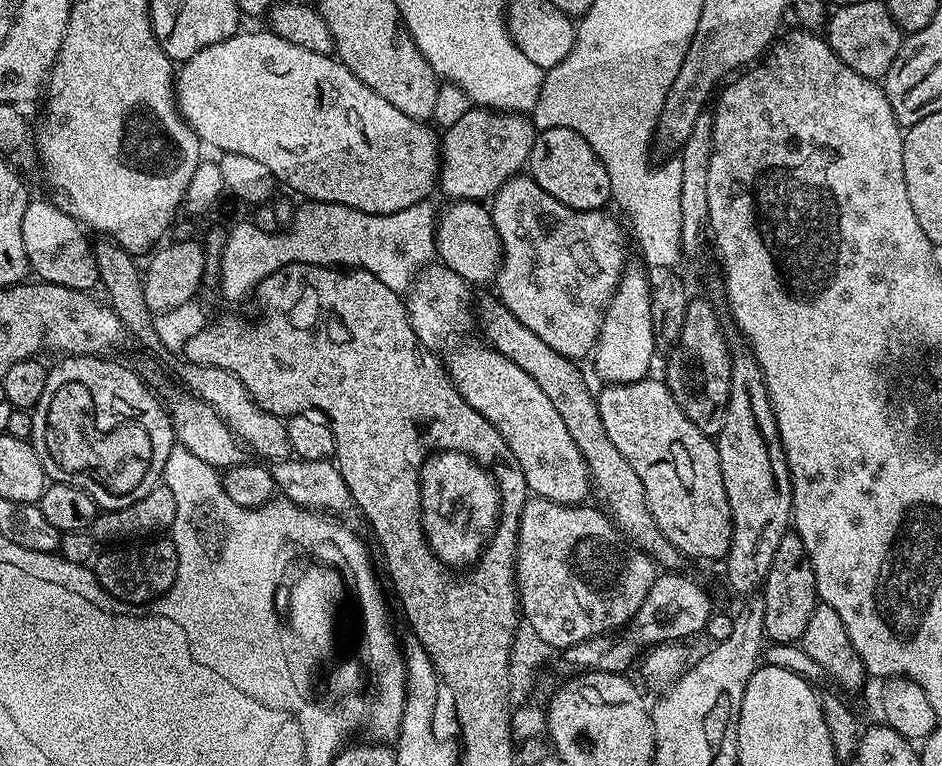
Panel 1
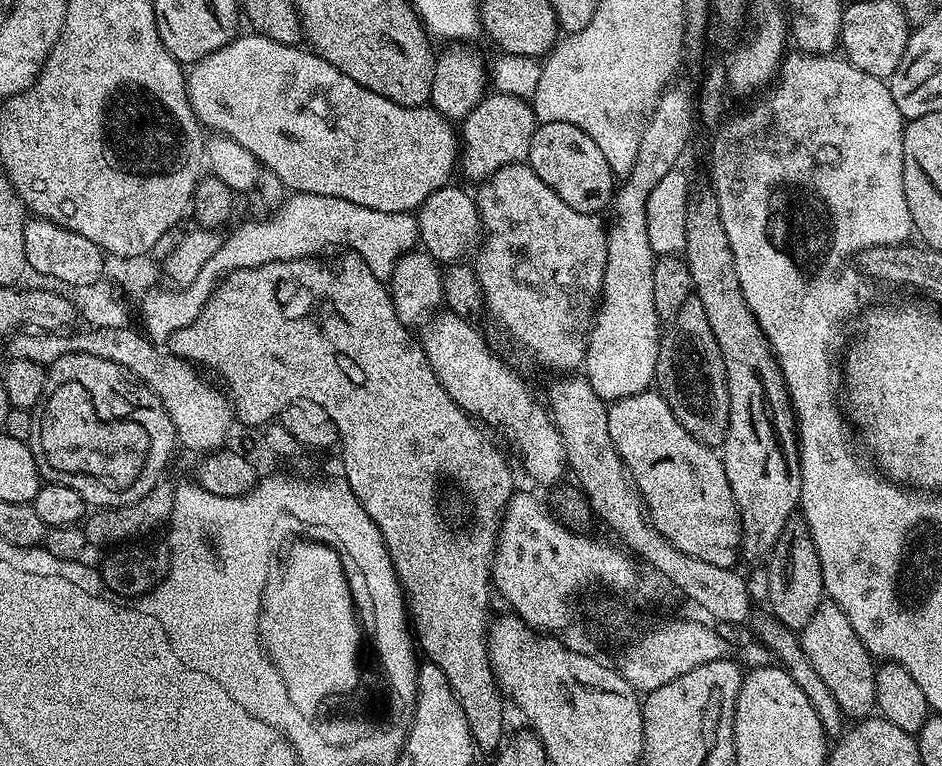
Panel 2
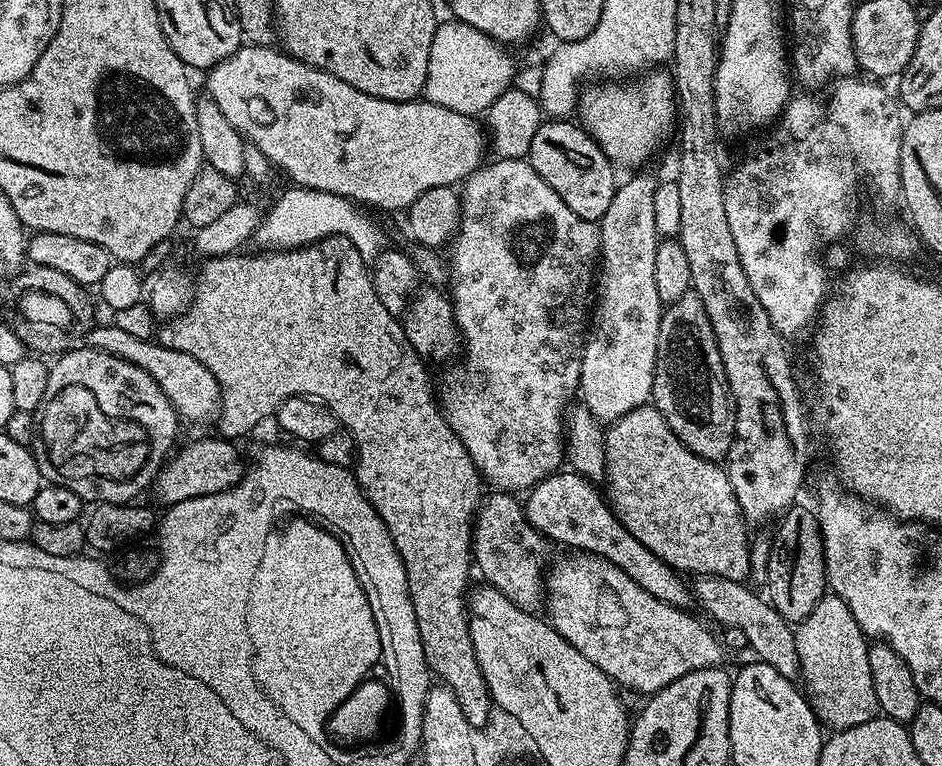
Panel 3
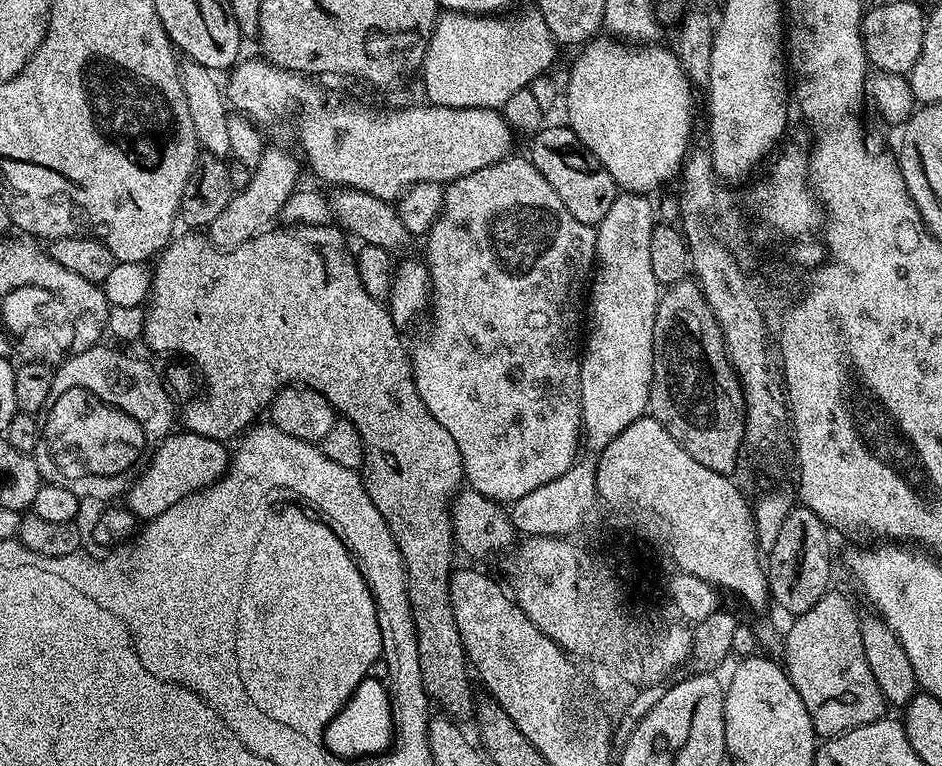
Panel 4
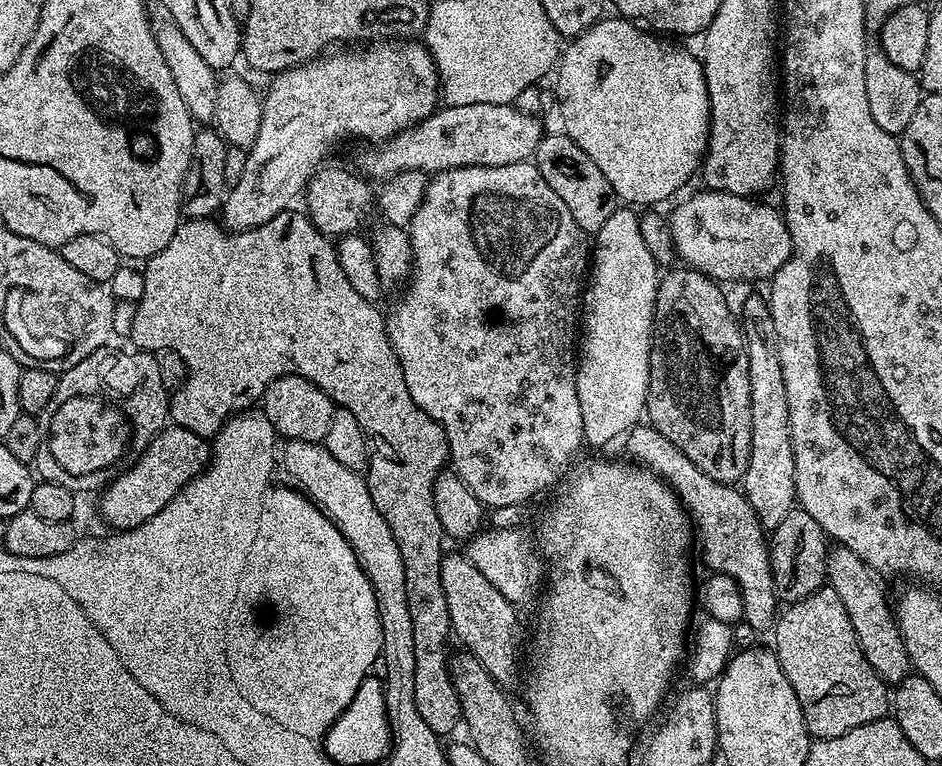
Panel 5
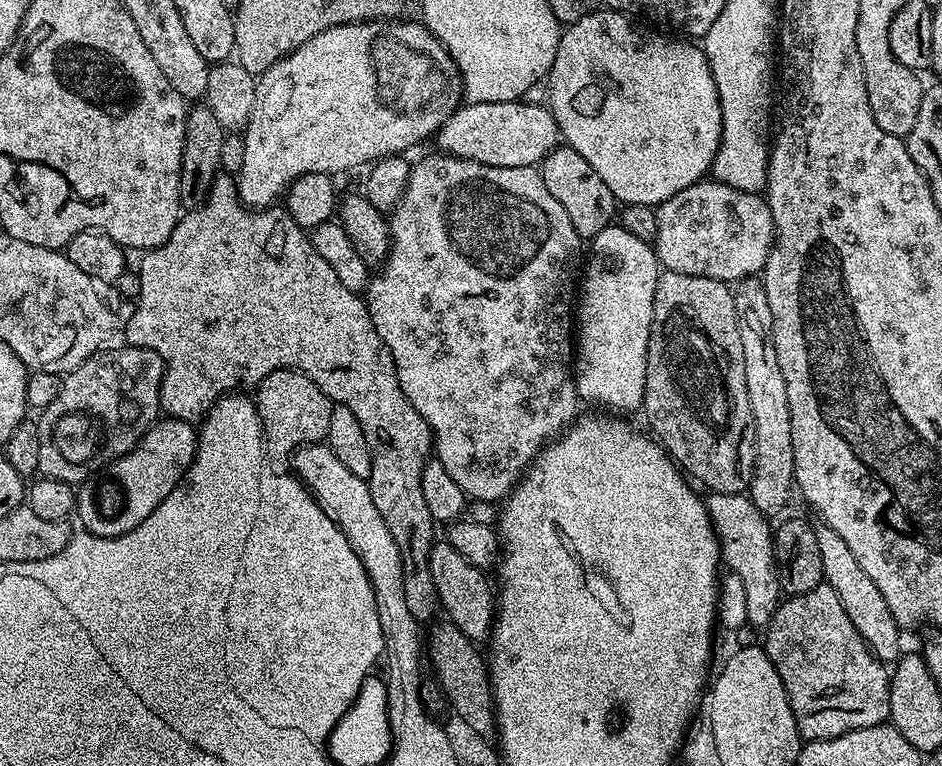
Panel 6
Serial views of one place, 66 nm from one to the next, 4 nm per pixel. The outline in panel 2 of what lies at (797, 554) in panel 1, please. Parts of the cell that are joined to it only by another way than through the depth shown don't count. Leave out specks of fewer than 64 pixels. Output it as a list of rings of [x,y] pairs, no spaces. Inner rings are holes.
[[[793,514],[786,526],[782,526],[782,534],[778,534],[778,542],[774,542],[766,567],[770,582],[767,607],[771,615],[782,622],[782,626],[803,630],[806,622],[810,622],[814,610],[818,610],[818,606],[826,598],[822,582],[822,562],[818,558],[818,550],[814,550],[814,538],[803,516]]]

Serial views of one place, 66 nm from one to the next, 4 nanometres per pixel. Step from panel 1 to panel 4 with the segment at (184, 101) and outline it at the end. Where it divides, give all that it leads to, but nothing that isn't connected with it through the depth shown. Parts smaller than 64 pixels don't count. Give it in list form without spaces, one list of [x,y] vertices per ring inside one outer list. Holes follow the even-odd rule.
[[[263,58],[241,59],[231,69],[230,75],[232,77],[226,80],[226,99],[237,113],[260,126],[292,120],[296,127],[299,155],[307,171],[309,168],[318,179],[325,180],[331,186],[366,190],[366,194],[374,194],[374,198],[399,201],[418,182],[438,182],[447,186],[466,174],[474,174],[474,170],[482,170],[499,160],[508,159],[513,151],[514,129],[505,120],[503,111],[495,108],[447,108],[421,102],[417,108],[400,108],[397,112],[388,112],[383,116],[372,108],[362,108],[356,100],[343,100],[319,88],[316,85],[319,83],[305,73],[287,72]]]

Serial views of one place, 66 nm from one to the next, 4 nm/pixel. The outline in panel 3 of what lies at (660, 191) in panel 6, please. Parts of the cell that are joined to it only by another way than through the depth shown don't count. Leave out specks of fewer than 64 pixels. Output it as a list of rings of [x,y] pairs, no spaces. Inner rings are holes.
[[[648,70],[639,77],[639,80],[640,84],[632,84],[629,86],[629,88],[596,88],[593,90],[593,92],[585,91],[578,101],[578,120],[579,123],[582,125],[584,131],[591,134],[592,139],[596,141],[596,145],[605,152],[609,160],[612,161],[613,165],[621,166],[620,164],[625,164],[626,167],[632,168],[628,170],[636,170],[639,169],[641,166],[644,166],[639,166],[639,164],[646,163],[647,160],[655,154],[656,147],[658,147],[660,144],[660,139],[662,139],[663,136],[666,135],[668,132],[668,127],[670,127],[671,124],[673,127],[673,125],[675,125],[678,120],[678,101],[676,99],[676,85],[673,81],[671,71]]]

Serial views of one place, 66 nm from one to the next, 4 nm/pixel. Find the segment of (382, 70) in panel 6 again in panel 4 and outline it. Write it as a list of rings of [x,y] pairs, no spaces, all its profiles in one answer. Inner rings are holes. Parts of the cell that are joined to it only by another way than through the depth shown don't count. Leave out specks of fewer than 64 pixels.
[[[265,147],[264,156],[254,169],[249,185],[235,193],[222,214],[206,228],[206,235],[213,246],[225,250],[242,246],[242,242],[259,236],[273,223],[271,220],[275,216],[281,215],[284,203],[298,188],[296,179],[300,176],[300,168],[302,172],[301,161],[293,156],[284,148]]]

